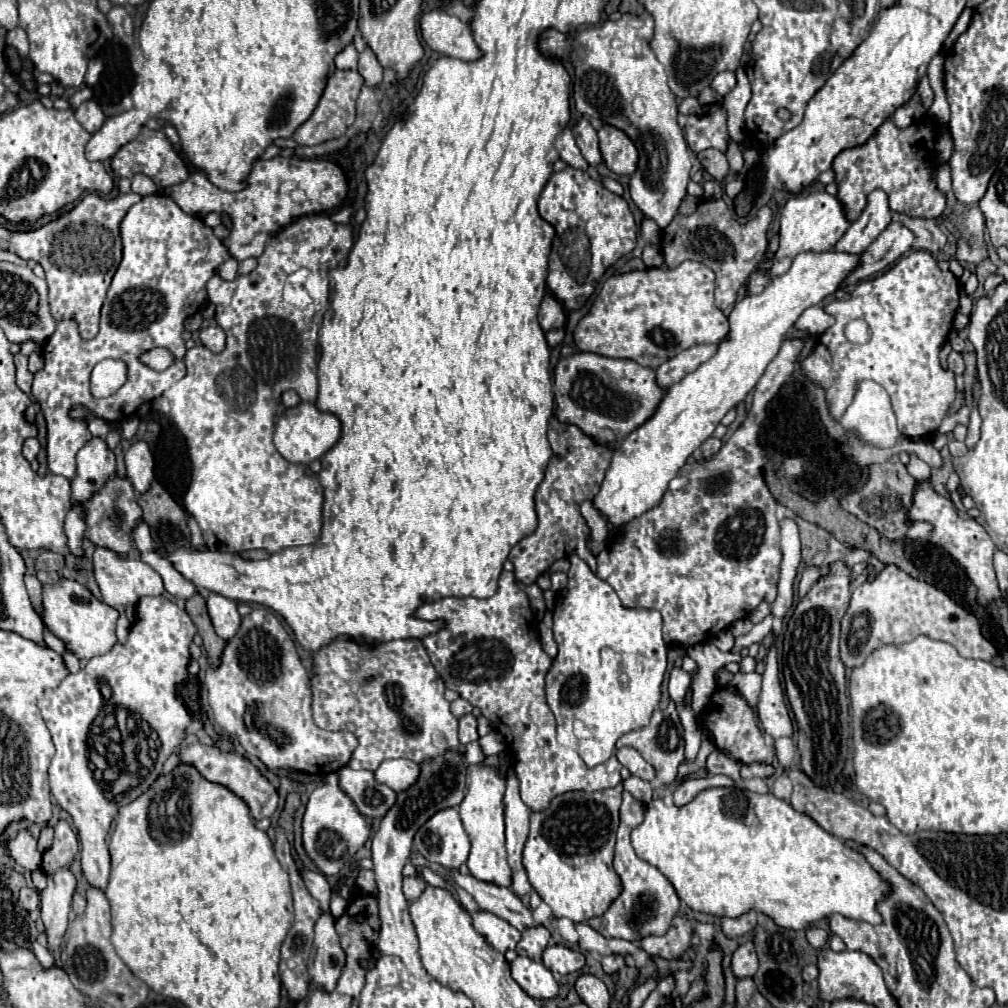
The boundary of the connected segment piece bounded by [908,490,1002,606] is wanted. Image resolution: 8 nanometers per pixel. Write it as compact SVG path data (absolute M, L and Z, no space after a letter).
M916 490L914 494L914 504L908 512L908 518L912 522L918 520L926 520L934 524L934 530L930 534L930 542L936 546L942 546L952 558L956 558L960 562L960 566L966 570L966 574L970 576L970 580L978 586L978 602L980 604L988 604L996 598L1000 598L1000 590L998 590L998 582L996 582L996 574L994 574L994 564L992 564L992 556L994 556L994 542L988 536L988 532L984 530L984 526L980 526L976 520L966 522L956 514L956 508L952 504L950 498L946 496L938 496L934 490Z

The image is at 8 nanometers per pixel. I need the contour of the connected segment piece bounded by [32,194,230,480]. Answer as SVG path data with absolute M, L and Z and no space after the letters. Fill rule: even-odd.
M166 194L144 196L134 204L120 224L120 236L124 254L102 306L100 332L92 340L82 340L74 320L58 322L54 334L42 348L44 368L34 374L32 396L40 404L48 426L48 470L68 480L76 474L78 450L92 438L84 422L68 416L72 404L90 402L90 410L104 412L98 416L106 422L122 422L130 418L140 404L152 402L178 382L186 374L182 364L186 354L182 338L184 320L196 314L206 302L206 282L216 276L220 264L230 258L230 252L224 242L216 238L212 228L206 226L202 218L186 214ZM154 346L164 346L176 356L176 362L164 372L154 372L138 360L144 350ZM104 358L122 360L128 368L128 380L116 394L98 400L90 394L90 372Z

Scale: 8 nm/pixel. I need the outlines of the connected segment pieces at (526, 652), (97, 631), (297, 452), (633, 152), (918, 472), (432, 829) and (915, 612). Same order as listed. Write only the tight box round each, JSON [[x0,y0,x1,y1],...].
[[416,572,622,812],[42,580,118,660],[274,402,340,466],[598,124,638,174],[906,454,930,482],[414,808,470,868],[840,564,998,670]]

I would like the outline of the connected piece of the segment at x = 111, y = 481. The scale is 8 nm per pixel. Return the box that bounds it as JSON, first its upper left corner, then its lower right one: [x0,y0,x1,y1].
[80,474,142,556]

